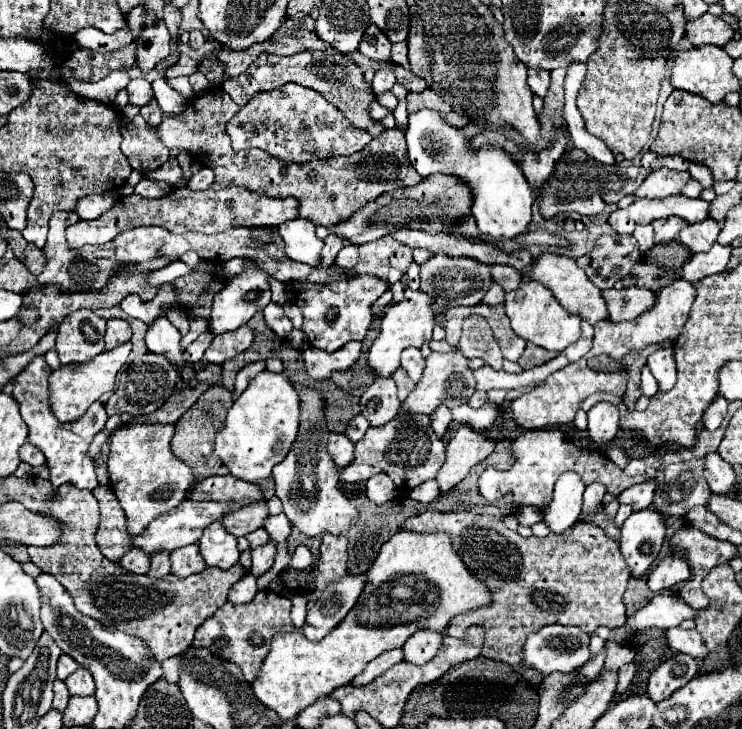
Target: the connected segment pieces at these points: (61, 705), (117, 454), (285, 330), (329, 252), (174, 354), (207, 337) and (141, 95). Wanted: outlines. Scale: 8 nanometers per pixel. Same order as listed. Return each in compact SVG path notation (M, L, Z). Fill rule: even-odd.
M56 679L56 681L54 681L54 707L56 707L58 711L64 711L66 705L68 705L68 699L70 699L70 693L68 693L64 681Z
M160 423L123 426L110 433L110 451L106 461L110 489L126 513L126 529L132 535L142 533L152 519L176 507L198 483L192 469L172 453L172 435L174 427Z
M272 301L272 303L264 309L264 317L266 317L268 327L270 327L278 337L284 339L284 337L290 335L290 331L292 331L292 323L290 323L290 319L286 317L282 305L278 305L278 303Z
M330 233L326 239L324 239L324 249L322 249L322 265L320 267L330 267L332 263L334 263L334 257L336 257L336 253L342 249L346 245L346 241L344 239L340 239L338 235L334 235L334 233Z
M160 315L152 325L148 325L148 331L146 331L146 337L144 337L148 351L168 357L170 363L186 365L182 361L180 339L182 339L182 335L164 315Z
M204 331L196 341L192 341L192 343L186 347L184 359L186 359L188 363L196 363L196 361L200 361L200 359L204 357L204 351L208 349L208 345L210 345L212 339L214 339L214 335L212 335L210 331Z
M132 79L126 89L130 93L132 105L144 107L144 105L148 105L148 101L152 101L152 85L146 79Z

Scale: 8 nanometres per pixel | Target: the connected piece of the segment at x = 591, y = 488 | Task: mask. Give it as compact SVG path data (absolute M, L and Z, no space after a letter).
M598 481L596 483L590 483L584 491L584 507L582 507L582 515L580 515L580 521L584 519L586 513L592 513L594 507L598 507L598 503L602 503L602 497L604 497L606 489L604 485L600 485Z

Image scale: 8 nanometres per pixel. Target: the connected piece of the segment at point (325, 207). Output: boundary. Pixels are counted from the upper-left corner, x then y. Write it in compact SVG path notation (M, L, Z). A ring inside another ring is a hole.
M218 87L208 89L202 97L196 97L188 101L186 111L182 117L164 117L162 125L156 129L160 139L166 143L168 149L184 149L188 151L200 165L210 167L216 175L212 189L226 189L226 187L246 187L266 193L268 197L296 197L300 201L300 217L310 219L314 225L322 225L326 229L332 229L336 223L348 219L354 211L362 209L364 203L378 199L382 193L402 189L402 187L414 187L422 181L422 177L412 169L406 153L406 141L404 133L400 129L386 129L380 137L372 139L360 153L354 153L350 157L330 157L330 159L316 159L308 163L284 163L270 153L262 149L248 149L248 151L234 151L230 145L230 137L226 133L226 123L240 111L240 107Z

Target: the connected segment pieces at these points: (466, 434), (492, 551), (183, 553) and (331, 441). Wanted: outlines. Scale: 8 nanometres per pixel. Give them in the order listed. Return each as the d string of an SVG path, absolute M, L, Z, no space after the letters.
M462 425L446 445L446 463L436 475L442 493L458 485L474 465L484 461L494 451L494 447L496 443L484 433L472 429L470 425Z
M424 511L410 517L402 529L450 533L454 549L464 563L492 589L492 605L454 617L448 627L448 635L452 637L466 637L472 625L484 627L482 655L488 659L520 665L528 633L544 625L578 625L582 631L594 633L600 625L620 627L626 623L622 595L630 579L628 563L624 563L618 545L596 525L574 523L562 533L550 533L540 539L520 537L516 531L510 531L502 519L492 515L478 515L472 511Z
M196 543L172 551L170 563L172 563L170 573L176 575L176 577L188 577L188 575L194 575L194 573L200 573L200 571L206 569Z
M330 433L330 437L328 437L328 453L334 457L336 465L342 469L354 457L354 443L348 441L346 435Z

